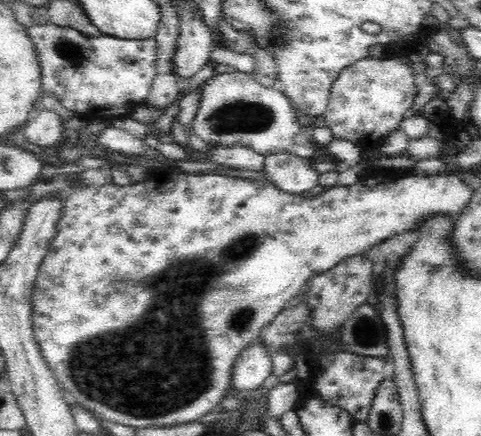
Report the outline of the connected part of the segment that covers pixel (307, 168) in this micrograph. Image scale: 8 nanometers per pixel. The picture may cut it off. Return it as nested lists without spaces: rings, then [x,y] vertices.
[[[281,153],[265,157],[263,171],[280,191],[300,195],[319,184],[320,173],[311,164],[310,158]]]

